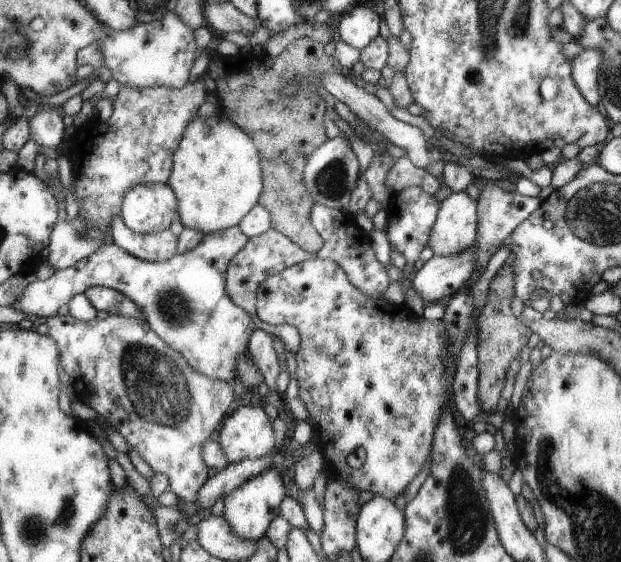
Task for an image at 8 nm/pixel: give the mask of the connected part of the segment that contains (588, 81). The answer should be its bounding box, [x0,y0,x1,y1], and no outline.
[570,49,605,105]

